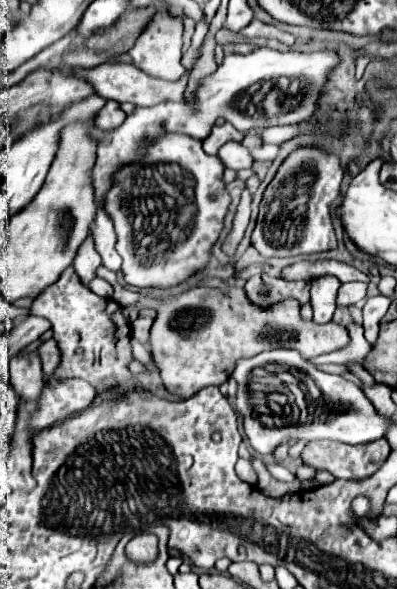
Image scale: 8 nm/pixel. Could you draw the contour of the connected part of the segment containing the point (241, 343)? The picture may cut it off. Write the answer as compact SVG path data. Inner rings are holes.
M228 287L228 295L220 289L192 289L166 303L154 301L158 317L150 329L150 349L160 367L166 389L182 399L194 397L208 385L222 385L238 359L254 357L270 349L296 349L306 359L342 349L350 337L346 329L334 321L318 325L304 321L300 303L284 299L270 307L254 305L242 287Z

